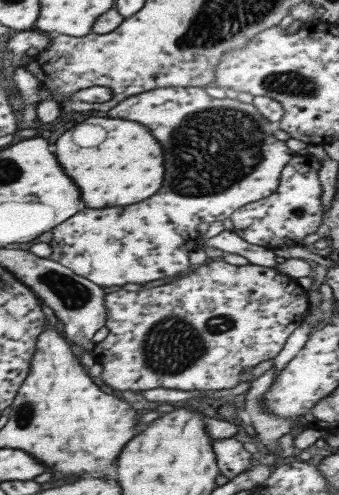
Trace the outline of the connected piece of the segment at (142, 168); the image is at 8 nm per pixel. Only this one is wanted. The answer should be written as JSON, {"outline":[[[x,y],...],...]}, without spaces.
{"outline":[[[91,118],[91,120],[87,120],[87,124],[99,124],[107,132],[107,138],[93,148],[79,148],[77,144],[71,142],[71,130],[67,130],[53,144],[55,146],[55,158],[57,158],[59,166],[63,168],[63,172],[79,188],[79,194],[81,194],[85,208],[109,208],[109,206],[135,204],[135,202],[151,196],[161,186],[161,180],[163,180],[161,146],[155,144],[151,134],[145,128],[141,128],[141,124],[135,124],[129,120],[115,120],[115,118]]]}

